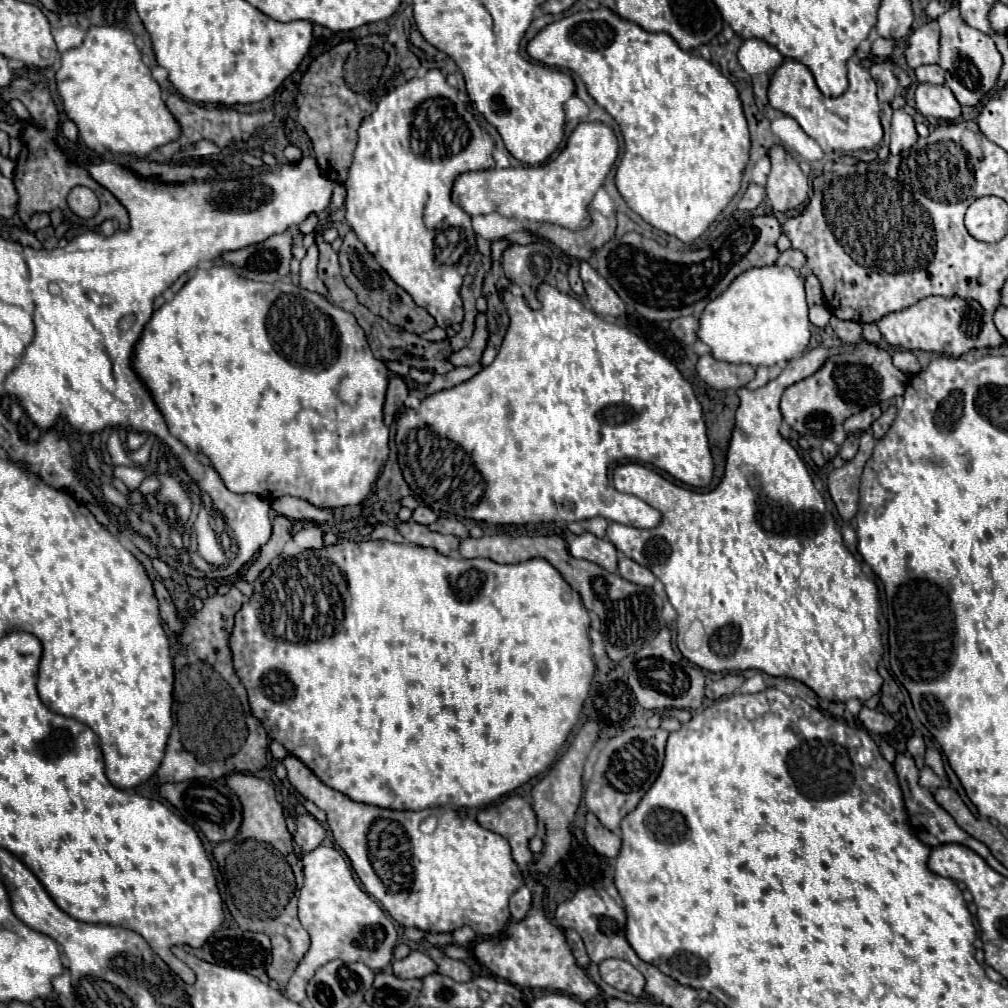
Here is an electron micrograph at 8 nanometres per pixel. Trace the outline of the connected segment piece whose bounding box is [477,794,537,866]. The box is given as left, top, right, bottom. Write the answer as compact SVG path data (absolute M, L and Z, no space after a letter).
M513 794L497 804L479 810L477 822L483 828L507 838L507 842L511 844L513 860L519 866L529 864L533 860L527 842L537 832L537 820L535 820L535 812L521 796Z

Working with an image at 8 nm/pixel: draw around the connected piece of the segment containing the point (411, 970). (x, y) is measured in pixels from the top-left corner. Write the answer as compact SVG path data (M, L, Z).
M419 950L411 952L403 960L393 962L393 974L399 978L423 978L427 974L433 974L435 970L437 966L433 964L433 960Z

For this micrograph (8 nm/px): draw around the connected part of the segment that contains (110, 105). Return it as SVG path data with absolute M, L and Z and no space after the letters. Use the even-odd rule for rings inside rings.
M91 26L81 46L61 54L61 66L55 74L55 82L59 96L63 98L65 114L77 124L79 136L83 138L87 148L97 154L119 152L119 154L147 156L155 148L179 136L177 122L173 120L171 112L161 100L161 88L151 78L151 70L143 64L141 54L135 46L135 36L129 30L113 26Z

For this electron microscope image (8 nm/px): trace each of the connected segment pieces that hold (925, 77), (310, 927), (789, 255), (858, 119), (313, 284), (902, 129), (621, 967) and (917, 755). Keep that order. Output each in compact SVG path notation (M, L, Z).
M929 64L929 66L919 66L915 70L919 82L929 82L929 84L943 84L943 72L941 66Z
M321 844L311 852L303 852L301 864L305 882L299 894L299 920L311 936L311 946L297 964L287 988L287 998L297 1004L305 1000L305 986L321 964L339 958L345 962L363 962L379 972L393 960L393 946L397 942L397 930L391 918L359 888L345 858L335 848Z
M791 248L791 250L785 250L785 252L779 256L779 260L777 260L775 264L779 264L779 266L791 266L795 272L799 272L799 268L803 268L805 262L807 262L805 254Z
M785 58L771 76L769 94L767 94L769 104L775 110L795 118L799 126L805 130L805 134L811 136L825 152L871 150L883 140L883 128L879 122L881 106L877 100L877 86L875 86L875 80L869 76L869 70L857 64L853 58L847 62L847 77L849 82L847 90L836 98L826 98L817 88L805 64L793 58Z
M313 244L313 246L307 250L307 256L301 260L299 286L305 288L305 290L317 292L317 294L329 298L329 290L325 288L325 284L323 284L323 282L319 280L319 276L317 276L317 258L319 258L319 252L317 252L317 246Z
M895 110L891 120L891 154L899 154L905 148L911 148L917 138L919 134L915 130L913 118L903 110Z
M605 960L599 966L601 978L613 988L625 988L629 994L643 996L643 976L639 970L635 970L629 962L625 960Z
M911 736L911 738L907 740L907 752L915 758L915 762L917 762L917 766L919 766L919 768L923 768L923 766L925 766L925 762L923 762L925 742L923 742L923 738L921 738L921 736Z

